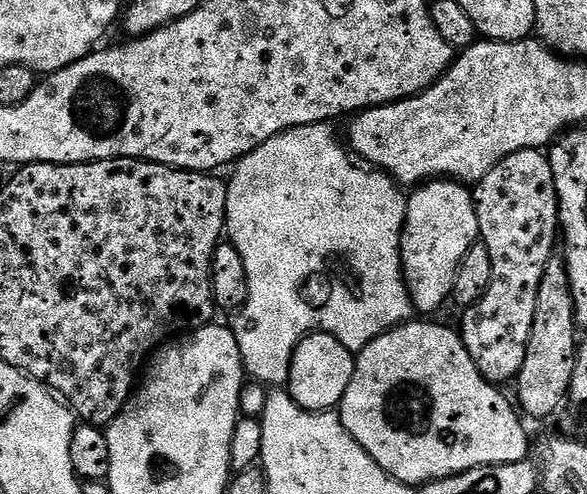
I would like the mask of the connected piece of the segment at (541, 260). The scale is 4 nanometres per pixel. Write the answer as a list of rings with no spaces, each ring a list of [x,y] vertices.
[[[542,150],[512,152],[512,156],[500,160],[500,164],[496,164],[496,168],[492,168],[492,172],[488,172],[488,176],[484,176],[479,180],[473,187],[472,193],[474,195],[480,240],[488,248],[488,256],[492,256],[492,280],[488,284],[484,296],[480,296],[480,300],[476,300],[476,304],[465,307],[461,311],[462,326],[460,325],[460,335],[464,348],[468,348],[468,356],[472,356],[476,368],[480,368],[480,372],[489,382],[503,384],[502,382],[510,381],[511,383],[514,379],[517,379],[520,368],[524,364],[524,352],[528,352],[528,336],[532,336],[532,324],[536,320],[536,295],[540,292],[540,280],[544,280],[544,268],[548,264],[548,260],[555,257],[556,243],[560,238],[558,232],[558,201],[556,200],[556,183],[552,181],[552,164],[549,157]]]

